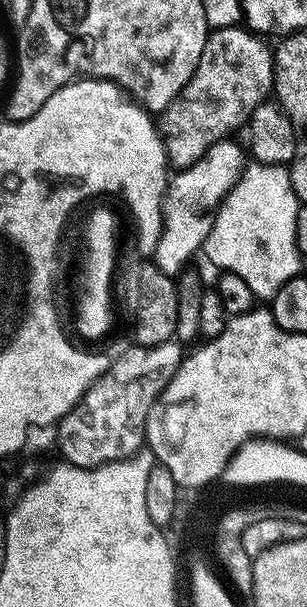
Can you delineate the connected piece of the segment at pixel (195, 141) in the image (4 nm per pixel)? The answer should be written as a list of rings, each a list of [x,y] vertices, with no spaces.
[[[240,25],[217,27],[209,34],[206,49],[202,49],[202,61],[198,61],[198,69],[194,69],[194,77],[190,77],[186,89],[182,89],[180,96],[158,115],[158,130],[164,141],[164,152],[173,168],[183,169],[194,165],[214,144],[229,138],[232,132],[228,131],[236,131],[239,127],[241,130],[259,103],[269,98],[274,87],[274,51],[263,42],[267,43],[259,34]]]

